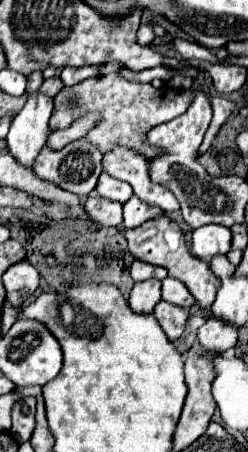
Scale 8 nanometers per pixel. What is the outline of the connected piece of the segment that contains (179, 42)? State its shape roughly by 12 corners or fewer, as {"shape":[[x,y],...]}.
{"shape":[[172,41],[184,60],[199,59],[213,64],[223,63],[210,49],[197,42]]}

